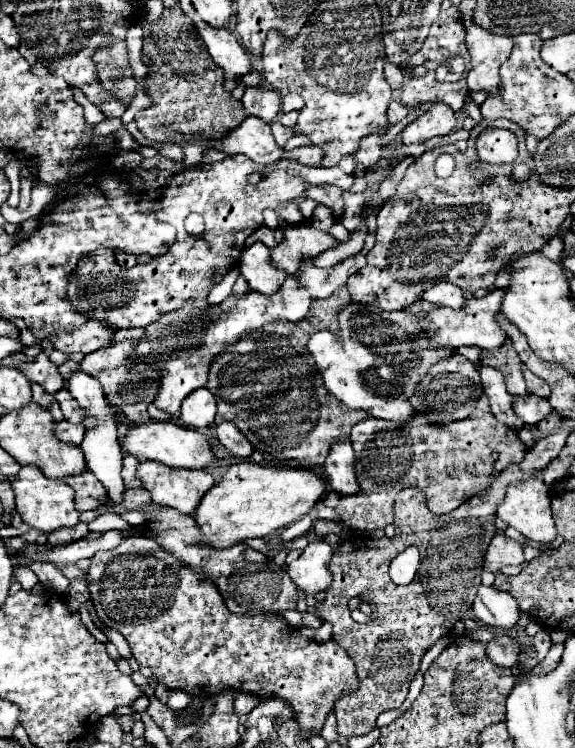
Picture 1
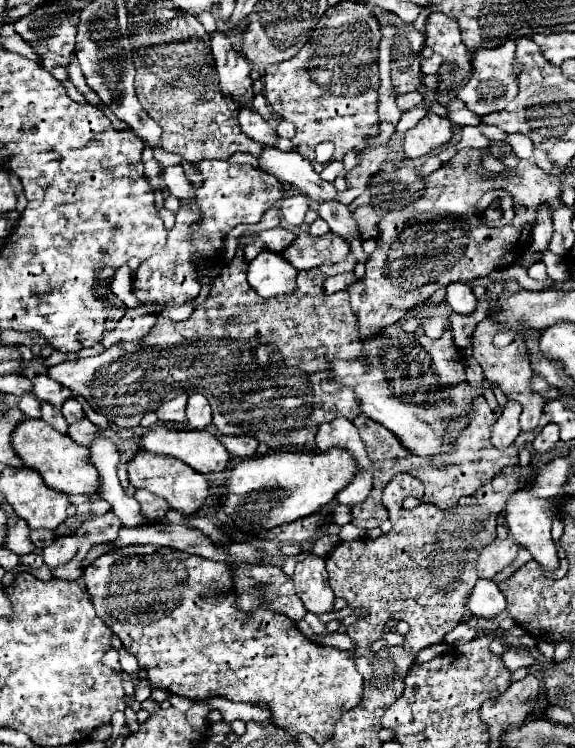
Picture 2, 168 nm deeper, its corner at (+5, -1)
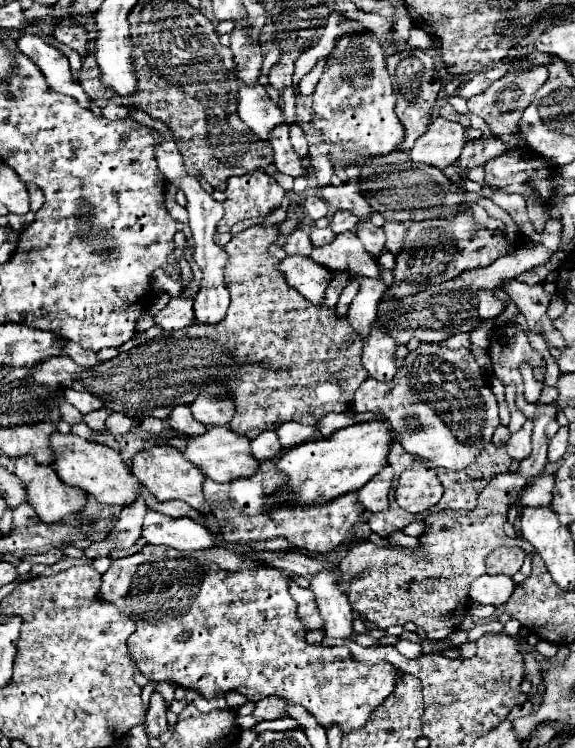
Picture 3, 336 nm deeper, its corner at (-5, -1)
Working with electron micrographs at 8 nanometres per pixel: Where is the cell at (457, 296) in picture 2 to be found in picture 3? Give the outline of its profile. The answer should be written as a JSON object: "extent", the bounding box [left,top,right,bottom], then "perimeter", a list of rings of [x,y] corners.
{"extent":[478,290,504,320],"perimeter":[[[482,290],[478,296],[480,296],[480,304],[478,304],[480,318],[484,318],[484,320],[496,318],[504,310],[504,302],[500,298],[496,298],[496,294],[492,290]]]}

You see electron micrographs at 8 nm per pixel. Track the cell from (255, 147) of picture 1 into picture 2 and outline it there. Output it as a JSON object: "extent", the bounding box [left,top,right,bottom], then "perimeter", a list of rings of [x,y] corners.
{"extent":[258,146,336,202],"perimeter":[[[264,146],[258,156],[260,168],[280,182],[296,186],[302,194],[310,194],[312,200],[324,202],[336,198],[336,188],[332,182],[324,182],[312,168],[310,160],[298,152],[282,152],[274,146]]]}

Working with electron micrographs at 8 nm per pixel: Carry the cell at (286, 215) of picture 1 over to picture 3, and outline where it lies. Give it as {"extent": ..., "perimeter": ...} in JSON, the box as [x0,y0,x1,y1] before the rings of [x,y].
{"extent":[302,196,328,220],"perimeter":[[[310,196],[306,198],[306,202],[302,204],[302,210],[308,218],[312,220],[318,220],[318,218],[324,218],[328,216],[328,204],[324,200],[320,200],[318,196]]]}

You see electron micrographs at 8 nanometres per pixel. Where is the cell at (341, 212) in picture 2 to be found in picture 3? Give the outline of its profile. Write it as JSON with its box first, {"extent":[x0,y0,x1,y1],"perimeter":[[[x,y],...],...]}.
{"extent":[358,224,386,258],"perimeter":[[[358,224],[358,238],[364,242],[364,246],[366,246],[366,250],[374,256],[374,258],[378,258],[384,250],[386,250],[386,234],[384,234],[384,230],[382,228],[378,228],[378,226],[374,226],[374,224],[370,224],[370,226],[362,226],[362,224]]]}

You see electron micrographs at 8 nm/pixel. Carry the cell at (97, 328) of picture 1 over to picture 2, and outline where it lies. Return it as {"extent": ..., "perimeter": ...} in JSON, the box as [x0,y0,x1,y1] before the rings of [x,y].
{"extent":[100,310,156,348],"perimeter":[[[132,310],[132,314],[126,314],[114,330],[106,330],[100,344],[104,348],[110,348],[122,340],[138,340],[142,336],[146,336],[150,332],[150,328],[156,324],[156,316],[154,314],[140,314],[138,310]]]}

